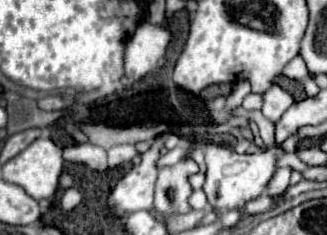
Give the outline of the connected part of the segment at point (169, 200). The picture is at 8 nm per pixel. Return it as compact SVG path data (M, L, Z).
M184 156L174 166L160 168L152 210L164 218L174 216L174 214L192 212L192 206L188 202L188 198L192 194L192 186L188 182L188 178L198 172L200 172L198 164L188 156Z

